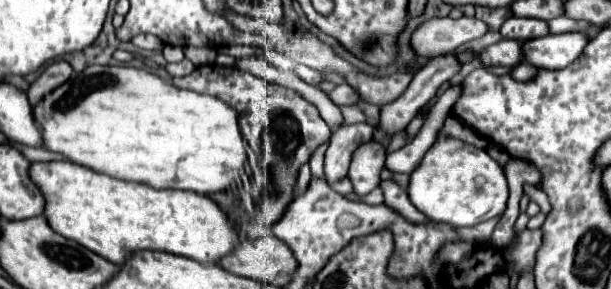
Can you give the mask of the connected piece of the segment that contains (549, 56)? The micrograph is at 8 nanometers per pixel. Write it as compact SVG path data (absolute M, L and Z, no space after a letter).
M562 33L562 35L544 35L524 43L526 61L534 67L544 69L564 69L574 59L580 57L588 45L586 33Z

